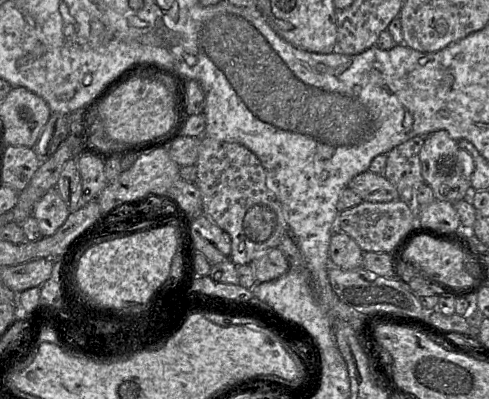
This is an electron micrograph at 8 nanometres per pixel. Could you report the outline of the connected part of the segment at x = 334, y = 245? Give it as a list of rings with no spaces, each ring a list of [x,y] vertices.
[[[335,231],[329,243],[329,261],[332,267],[352,270],[362,267],[363,251],[347,234]]]

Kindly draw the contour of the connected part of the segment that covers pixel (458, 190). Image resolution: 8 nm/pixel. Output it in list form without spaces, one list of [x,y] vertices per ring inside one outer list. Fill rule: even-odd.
[[[446,130],[425,136],[419,158],[423,180],[433,190],[435,199],[454,204],[469,198],[472,190],[462,174],[457,141]]]

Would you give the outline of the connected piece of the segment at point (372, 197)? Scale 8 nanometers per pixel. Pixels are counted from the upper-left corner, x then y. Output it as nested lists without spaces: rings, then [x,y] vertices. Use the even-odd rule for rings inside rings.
[[[369,171],[355,176],[348,184],[348,188],[367,202],[391,202],[399,200],[399,194],[384,175],[377,175]]]

